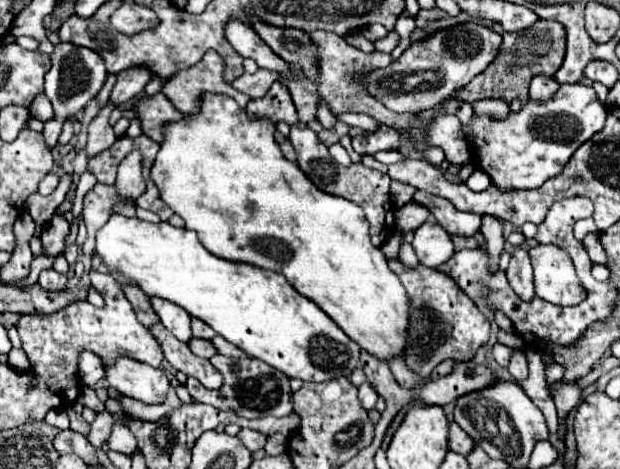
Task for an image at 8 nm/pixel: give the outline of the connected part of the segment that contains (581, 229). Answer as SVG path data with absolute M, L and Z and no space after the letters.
M587 217L587 219L579 219L579 221L575 223L573 233L575 233L575 239L577 239L577 241L583 241L583 237L585 237L587 233L597 233L597 227L595 227L593 219Z

